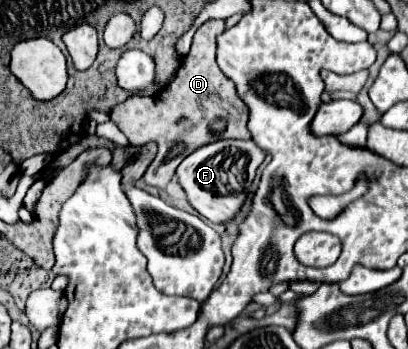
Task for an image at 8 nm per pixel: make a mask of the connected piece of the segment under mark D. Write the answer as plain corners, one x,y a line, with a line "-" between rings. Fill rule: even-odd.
205,21
195,31
191,51
185,55
173,83
153,97
129,97
111,111
111,121
125,133
130,145
143,146
147,144
147,139
157,143
157,159
149,165
149,185
153,187
165,189
173,179
177,165
207,143
219,139
251,139
247,129
249,109
239,99
233,81
223,75
215,61
217,35
221,31
223,21

